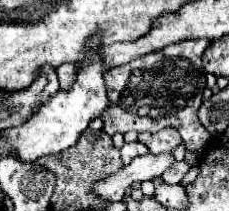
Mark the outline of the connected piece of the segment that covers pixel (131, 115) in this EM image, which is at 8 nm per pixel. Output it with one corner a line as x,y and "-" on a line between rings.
189,39
109,69
105,73
109,107
101,115
105,123
103,131
109,135
127,131
157,133
163,127
175,127
187,149
203,151
211,141
211,133
199,121
197,111
201,105
201,93
205,89
201,55
209,45
209,39

